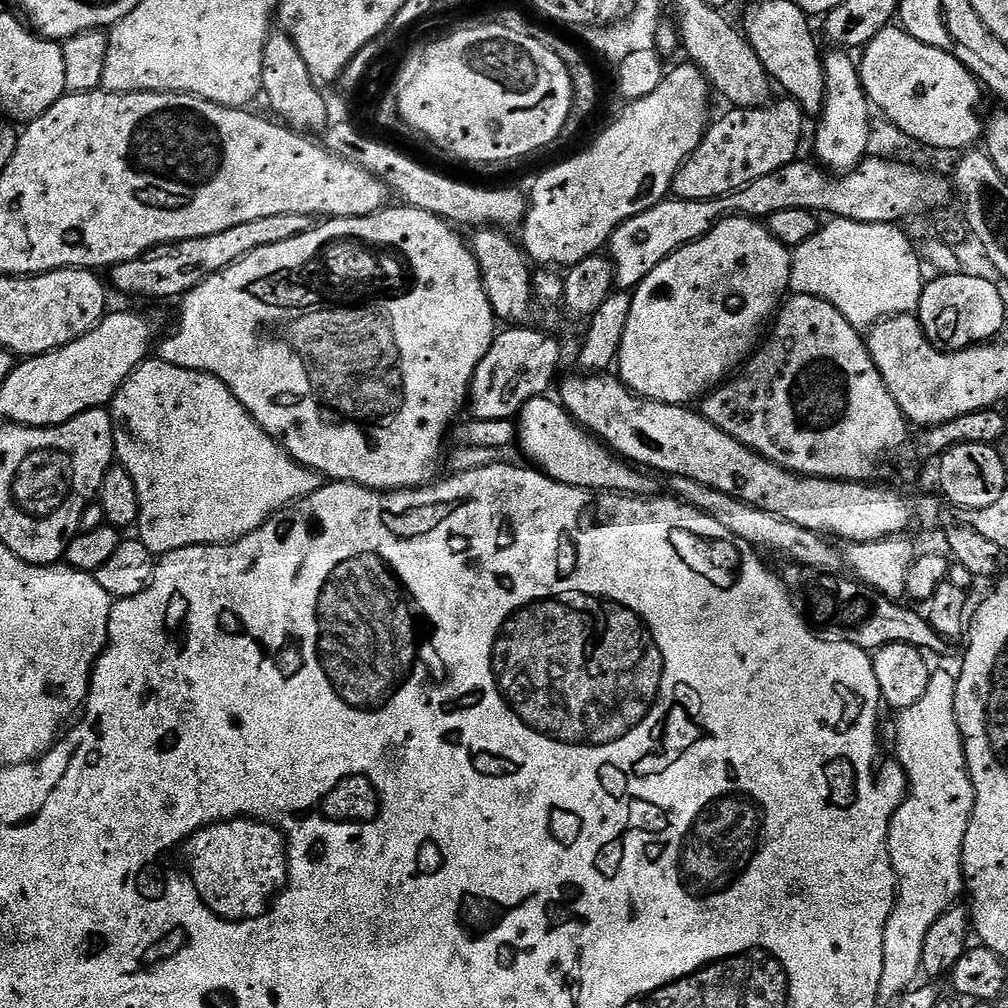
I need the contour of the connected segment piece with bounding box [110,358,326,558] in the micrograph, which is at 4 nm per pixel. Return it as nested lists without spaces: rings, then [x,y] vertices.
[[[149,358],[136,367],[130,374],[130,378],[126,378],[126,382],[122,382],[122,386],[116,392],[116,397],[112,399],[110,411],[114,442],[116,443],[115,459],[128,471],[130,478],[134,478],[134,486],[138,490],[138,506],[140,507],[138,538],[144,543],[146,550],[150,550],[152,555],[157,558],[165,556],[167,552],[182,550],[186,546],[235,544],[246,534],[261,528],[271,516],[275,516],[289,504],[294,504],[296,501],[314,494],[326,483],[325,477],[321,476],[319,472],[304,468],[297,460],[292,459],[277,440],[270,438],[270,434],[263,432],[258,426],[258,422],[254,422],[254,418],[245,410],[242,402],[238,402],[238,398],[234,398],[232,391],[221,380],[205,372],[186,370],[182,366],[167,364],[165,360],[159,358]]]

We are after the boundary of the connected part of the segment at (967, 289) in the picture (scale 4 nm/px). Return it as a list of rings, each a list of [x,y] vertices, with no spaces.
[[[940,274],[936,280],[925,283],[918,297],[918,319],[930,343],[946,352],[960,352],[999,337],[1006,315],[995,283],[963,274]]]

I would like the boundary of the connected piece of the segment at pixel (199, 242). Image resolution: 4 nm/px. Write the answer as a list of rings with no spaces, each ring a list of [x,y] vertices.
[[[273,214],[271,218],[258,218],[254,222],[242,222],[242,226],[230,226],[230,230],[222,230],[222,234],[179,240],[177,244],[161,244],[159,248],[154,248],[130,262],[117,264],[110,272],[112,284],[128,296],[149,296],[152,300],[175,301],[183,298],[192,288],[206,282],[206,278],[246,258],[246,254],[262,246],[274,246],[274,242],[286,242],[286,238],[294,238],[313,227],[314,220],[311,216]]]

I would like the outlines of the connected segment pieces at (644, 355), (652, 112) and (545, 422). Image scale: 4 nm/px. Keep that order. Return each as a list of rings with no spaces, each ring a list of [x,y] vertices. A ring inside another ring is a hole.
[[[730,216],[714,225],[701,240],[679,248],[674,254],[666,257],[643,282],[632,292],[630,318],[626,318],[626,334],[622,334],[620,354],[618,357],[618,379],[636,395],[646,400],[657,400],[667,404],[691,405],[691,400],[699,401],[705,394],[711,393],[717,386],[725,383],[749,359],[750,353],[757,347],[756,331],[760,323],[771,317],[781,307],[786,293],[789,291],[790,270],[792,269],[792,252],[768,228],[767,223],[752,220],[748,216]]]
[[[683,63],[665,75],[654,94],[625,103],[620,117],[585,152],[546,169],[537,178],[530,191],[528,217],[522,225],[522,247],[533,265],[571,266],[597,255],[622,222],[658,206],[671,193],[673,178],[694,154],[710,124],[709,81],[695,64]]]
[[[542,395],[526,402],[526,406],[518,417],[518,447],[520,446],[524,451],[524,456],[528,459],[525,461],[529,465],[535,466],[551,480],[557,480],[559,484],[569,484],[575,488],[587,488],[601,494],[623,494],[637,498],[652,498],[657,495],[656,484],[647,471],[613,454],[601,441],[581,428],[555,399],[552,399],[553,401],[548,399],[547,395]]]

